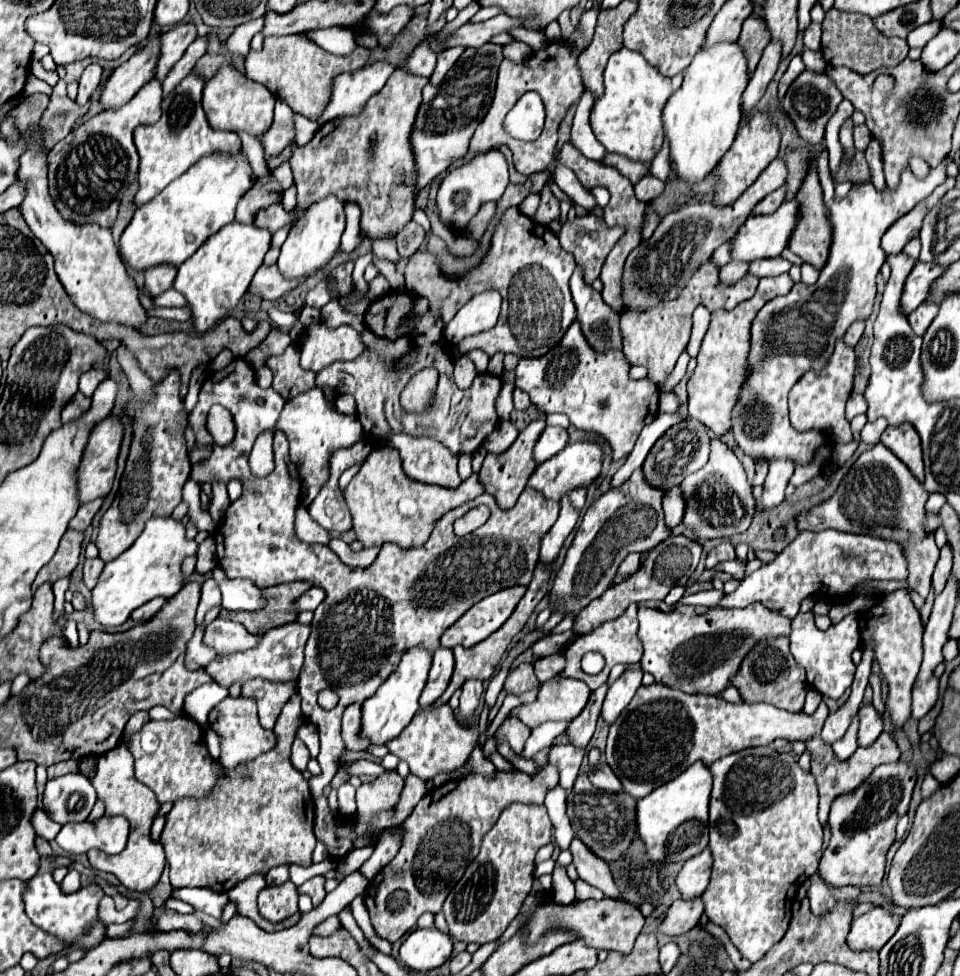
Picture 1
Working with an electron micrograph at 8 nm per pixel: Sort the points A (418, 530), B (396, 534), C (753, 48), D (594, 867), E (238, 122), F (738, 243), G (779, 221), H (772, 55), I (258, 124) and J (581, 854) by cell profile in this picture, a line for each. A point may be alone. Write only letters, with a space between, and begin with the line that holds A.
A B
C
D J
E I
F G
H

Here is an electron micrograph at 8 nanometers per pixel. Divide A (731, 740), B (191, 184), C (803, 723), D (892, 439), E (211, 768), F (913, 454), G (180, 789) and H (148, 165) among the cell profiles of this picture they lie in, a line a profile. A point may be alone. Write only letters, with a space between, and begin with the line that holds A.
A C
B
D F
E G
H

